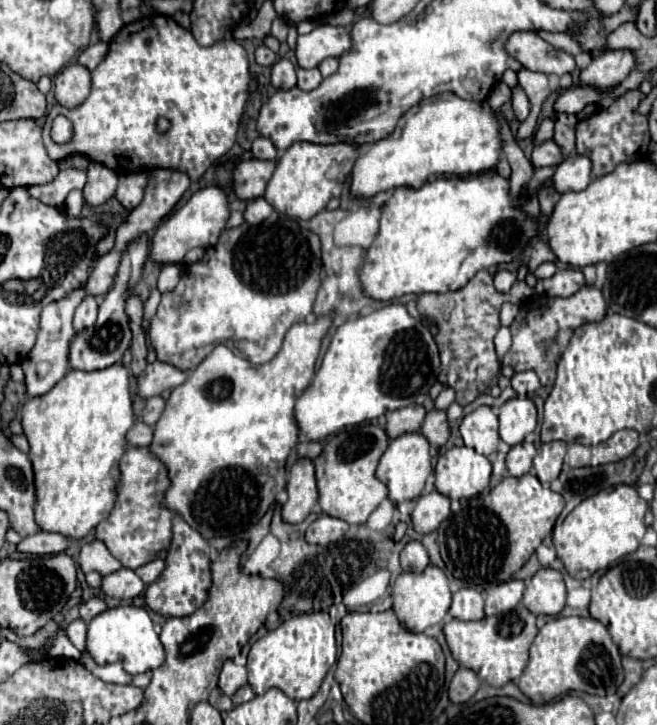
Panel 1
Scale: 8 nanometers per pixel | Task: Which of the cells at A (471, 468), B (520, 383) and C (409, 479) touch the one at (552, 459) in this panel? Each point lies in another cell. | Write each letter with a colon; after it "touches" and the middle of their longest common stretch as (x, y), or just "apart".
A: apart
B: apart
C: apart

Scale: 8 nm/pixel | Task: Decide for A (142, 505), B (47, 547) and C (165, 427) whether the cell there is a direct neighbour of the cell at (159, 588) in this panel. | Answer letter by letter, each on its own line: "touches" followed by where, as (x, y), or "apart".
A: touches (171, 536)
B: apart
C: touches (192, 527)

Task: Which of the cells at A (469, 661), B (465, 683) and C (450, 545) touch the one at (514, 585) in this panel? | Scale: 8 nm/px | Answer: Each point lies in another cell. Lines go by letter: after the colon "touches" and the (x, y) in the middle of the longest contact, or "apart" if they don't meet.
A: touches (503, 612)
B: apart
C: touches (498, 584)

